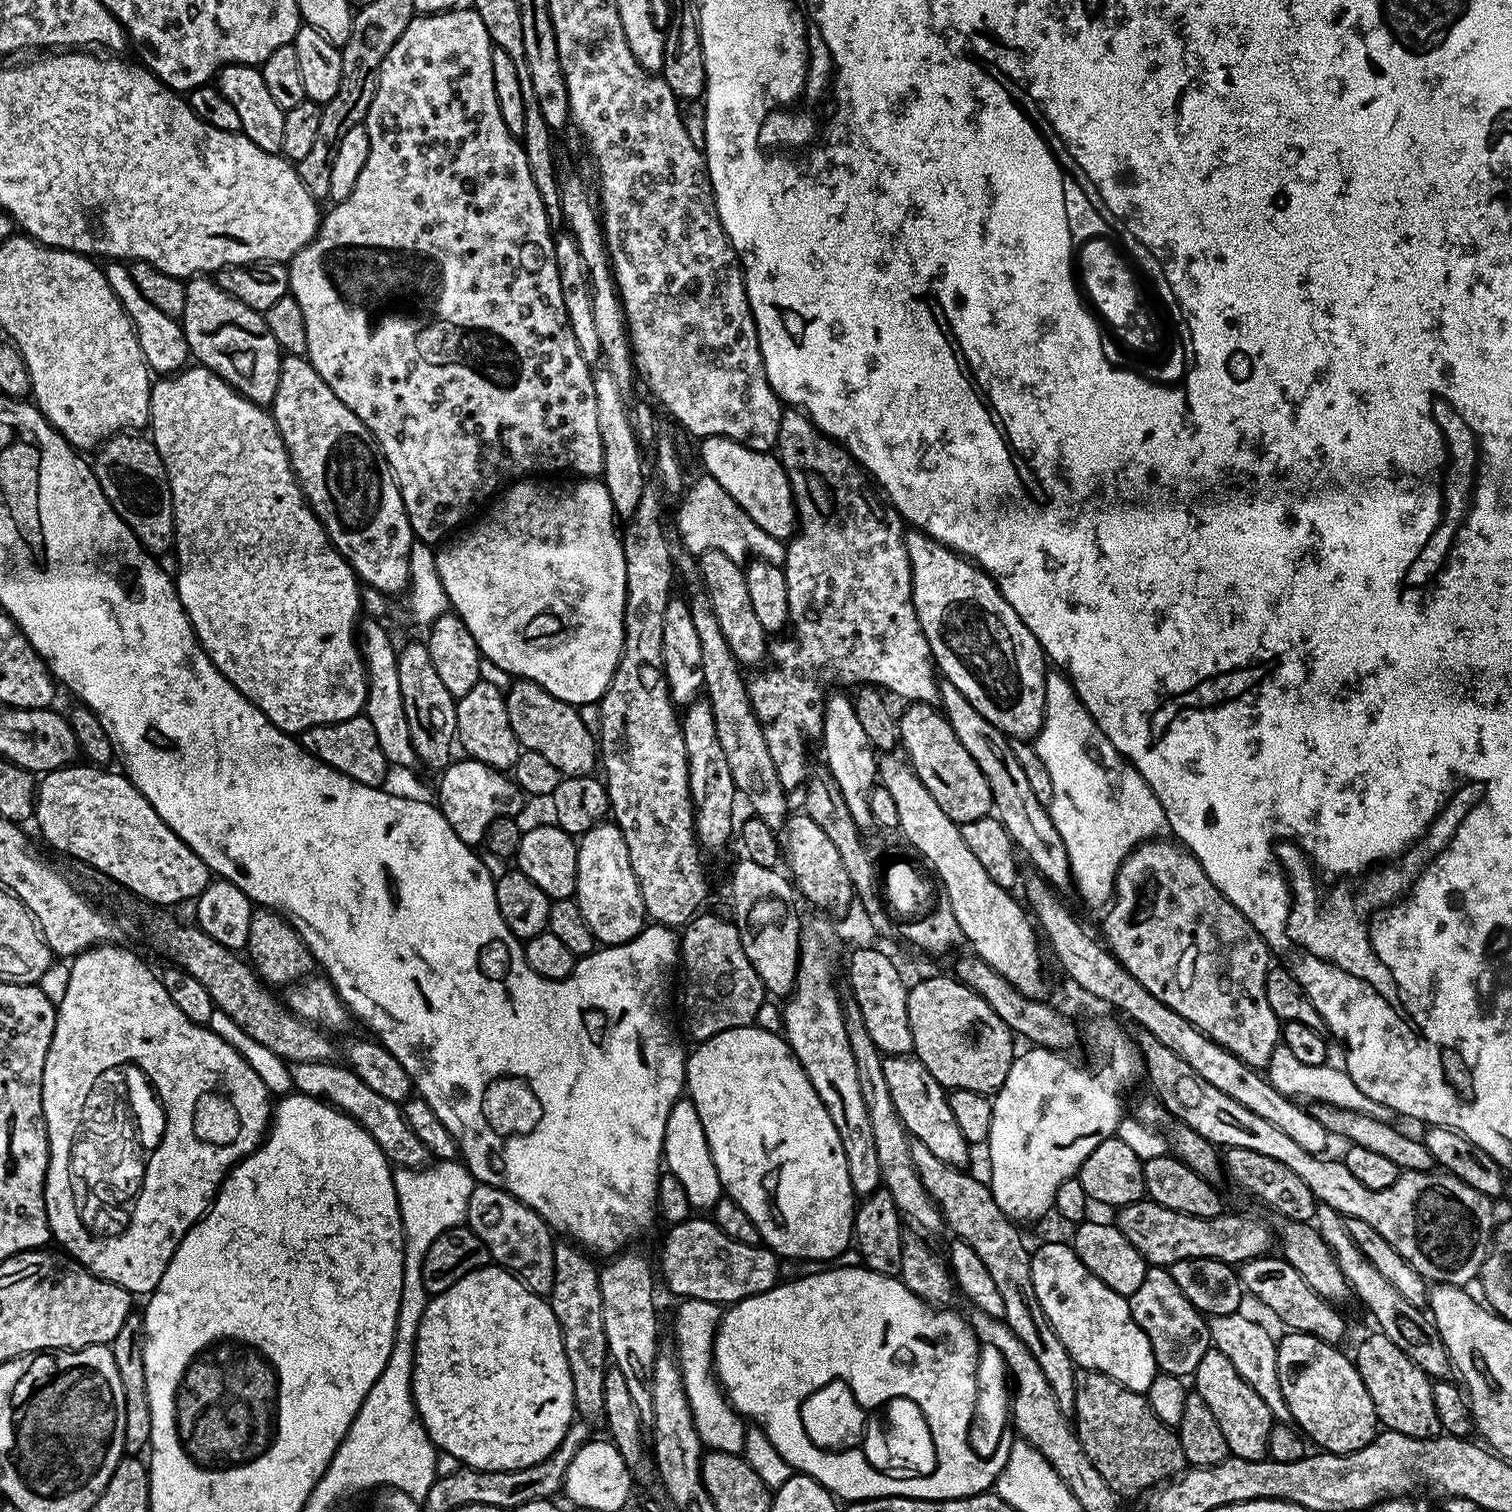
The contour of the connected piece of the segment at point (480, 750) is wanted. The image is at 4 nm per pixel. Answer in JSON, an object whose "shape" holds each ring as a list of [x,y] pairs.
{"shape":[[[478,681],[470,694],[456,701],[456,734],[459,747],[461,744],[471,759],[491,768],[510,770],[518,762],[522,749],[514,730],[510,730],[510,714],[506,714],[504,697],[505,693],[498,686]]]}

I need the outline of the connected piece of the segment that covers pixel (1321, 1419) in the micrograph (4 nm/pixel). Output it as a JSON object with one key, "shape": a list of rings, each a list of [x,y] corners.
{"shape":[[[1289,1331],[1288,1336],[1279,1337],[1276,1346],[1278,1358],[1278,1382],[1282,1386],[1282,1394],[1286,1398],[1286,1406],[1290,1406],[1292,1420],[1301,1432],[1317,1449],[1336,1452],[1345,1456],[1348,1452],[1362,1450],[1376,1436],[1378,1421],[1374,1402],[1370,1402],[1370,1394],[1366,1394],[1366,1386],[1358,1374],[1355,1363],[1348,1360],[1339,1351],[1339,1347],[1322,1342],[1305,1332]]]}

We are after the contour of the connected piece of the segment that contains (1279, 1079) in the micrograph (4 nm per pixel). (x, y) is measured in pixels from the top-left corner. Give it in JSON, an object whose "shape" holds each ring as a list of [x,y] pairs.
{"shape":[[[1281,1042],[1277,1044],[1274,1054],[1270,1054],[1266,1075],[1274,1086],[1274,1090],[1278,1090],[1284,1096],[1299,1098],[1304,1102],[1331,1104],[1333,1108],[1345,1108],[1362,1114],[1370,1114],[1379,1120],[1391,1121],[1393,1119],[1394,1113],[1390,1109],[1366,1098],[1366,1094],[1362,1094],[1362,1090],[1354,1086],[1354,1082],[1348,1077],[1343,1067],[1332,1067],[1331,1063],[1306,1066],[1306,1062],[1298,1062],[1298,1058],[1294,1058],[1294,1054],[1290,1054],[1288,1047]]]}

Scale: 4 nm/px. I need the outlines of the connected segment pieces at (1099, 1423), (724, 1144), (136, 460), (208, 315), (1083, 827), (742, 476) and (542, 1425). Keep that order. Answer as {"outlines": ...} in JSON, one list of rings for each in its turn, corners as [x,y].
{"outlines":[[[[1085,1368],[1076,1373],[1074,1427],[1078,1442],[1082,1442],[1082,1450],[1086,1450],[1086,1458],[1090,1458],[1090,1462],[1094,1462],[1094,1467],[1098,1469],[1098,1474],[1106,1478],[1106,1486],[1110,1486],[1121,1497],[1139,1497],[1185,1471],[1182,1442],[1176,1436],[1176,1430],[1162,1423],[1158,1414],[1150,1410],[1147,1395],[1130,1390],[1101,1372]]],[[[751,1026],[728,1029],[724,1033],[714,1034],[708,1040],[697,1043],[695,1047],[697,1048],[693,1052],[691,1049],[686,1060],[686,1096],[694,1102],[694,1110],[698,1110],[698,1118],[702,1118],[702,1130],[706,1130],[706,1142],[710,1146],[710,1154],[718,1170],[721,1189],[731,1196],[734,1202],[738,1202],[738,1206],[742,1206],[746,1214],[750,1214],[750,1222],[758,1226],[761,1241],[777,1256],[781,1258],[789,1256],[792,1260],[835,1261],[832,1259],[842,1255],[854,1240],[854,1193],[850,1174],[846,1170],[846,1150],[842,1150],[842,1138],[838,1138],[838,1130],[822,1098],[818,1098],[806,1070],[802,1070],[788,1041],[783,1035]]],[[[117,434],[109,436],[95,453],[94,471],[110,506],[130,526],[138,542],[147,552],[172,552],[176,542],[176,523],[172,509],[172,491],[166,466],[144,434]]],[[[192,278],[185,283],[186,290],[186,310],[182,317],[184,325],[184,333],[186,334],[186,342],[188,343],[188,350],[191,359],[195,361],[199,367],[209,368],[214,374],[218,374],[225,382],[228,383],[236,392],[240,392],[250,402],[259,404],[261,406],[271,405],[274,394],[278,394],[278,374],[280,373],[280,361],[282,353],[278,342],[274,342],[274,334],[270,334],[270,326],[266,326],[263,315],[254,310],[250,310],[250,306],[246,306],[246,302],[238,302],[238,298],[234,298],[230,294],[226,294],[226,290],[222,290],[217,286],[215,279],[212,278]]],[[[1052,670],[1044,677],[1046,698],[1044,699],[1044,725],[1034,737],[1034,747],[1038,758],[1050,770],[1052,783],[1052,803],[1047,805],[1062,842],[1068,847],[1068,857],[1072,867],[1074,888],[1092,908],[1103,909],[1111,901],[1116,887],[1116,872],[1137,844],[1143,844],[1161,835],[1168,828],[1168,819],[1162,802],[1154,790],[1142,778],[1142,774],[1121,756],[1120,751],[1102,734],[1094,718],[1084,709],[1072,681],[1060,670]]],[[[705,436],[699,444],[700,460],[704,463],[703,471],[730,494],[730,498],[761,530],[781,542],[787,541],[797,531],[796,503],[779,456],[772,452],[750,450],[737,440],[725,436]]],[[[499,1266],[474,1270],[466,1274],[466,1278],[454,1282],[450,1290],[431,1297],[422,1314],[422,1322],[418,1322],[418,1338],[414,1346],[412,1363],[412,1401],[416,1404],[416,1412],[420,1415],[420,1420],[424,1423],[424,1428],[428,1431],[433,1444],[439,1451],[452,1455],[461,1465],[493,1472],[518,1470],[548,1459],[566,1438],[566,1430],[573,1424],[576,1416],[574,1382],[570,1382],[570,1362],[566,1362],[566,1346],[562,1346],[562,1330],[558,1326],[558,1318],[554,1318],[551,1303],[545,1297],[531,1292],[519,1276]]]]}

